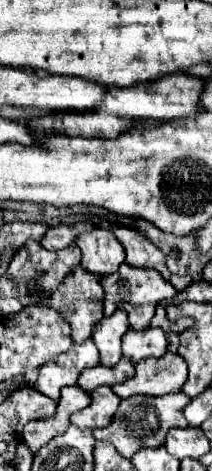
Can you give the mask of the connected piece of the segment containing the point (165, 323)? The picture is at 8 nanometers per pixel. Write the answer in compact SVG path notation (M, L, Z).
M173 298L173 300L169 300L169 302L161 302L161 304L159 304L157 314L155 314L153 322L151 322L153 326L161 326L161 328L165 328L165 330L169 328L169 320L167 320L167 306L169 306L171 302L175 304L175 302L177 302L177 298Z

